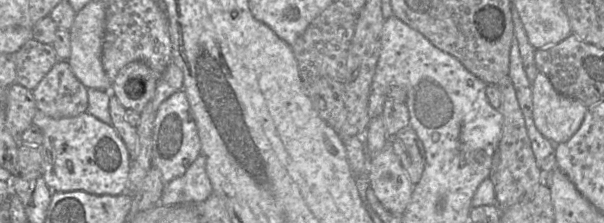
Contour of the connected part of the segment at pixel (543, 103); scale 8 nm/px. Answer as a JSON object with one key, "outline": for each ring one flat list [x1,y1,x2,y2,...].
{"outline":[[541,72,534,80,532,94,537,129,554,144,568,141,579,130,588,107,580,100,556,91]]}

